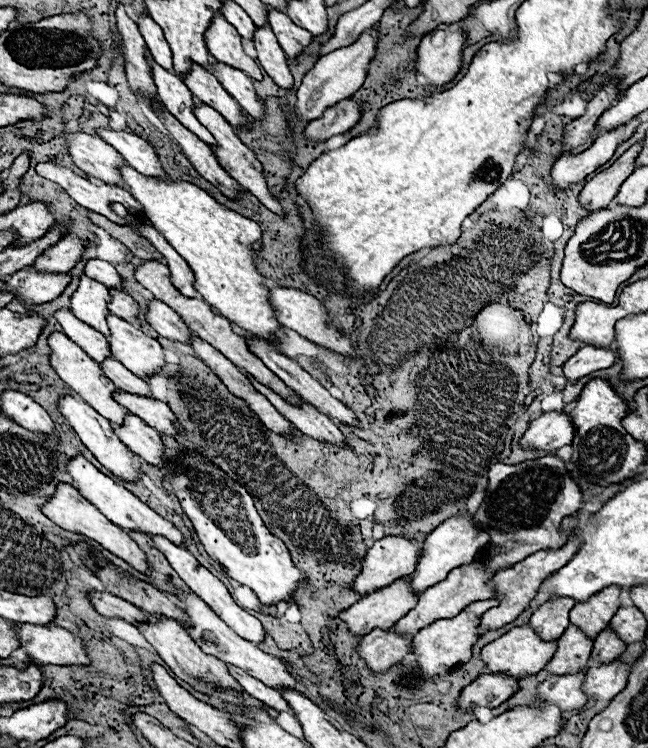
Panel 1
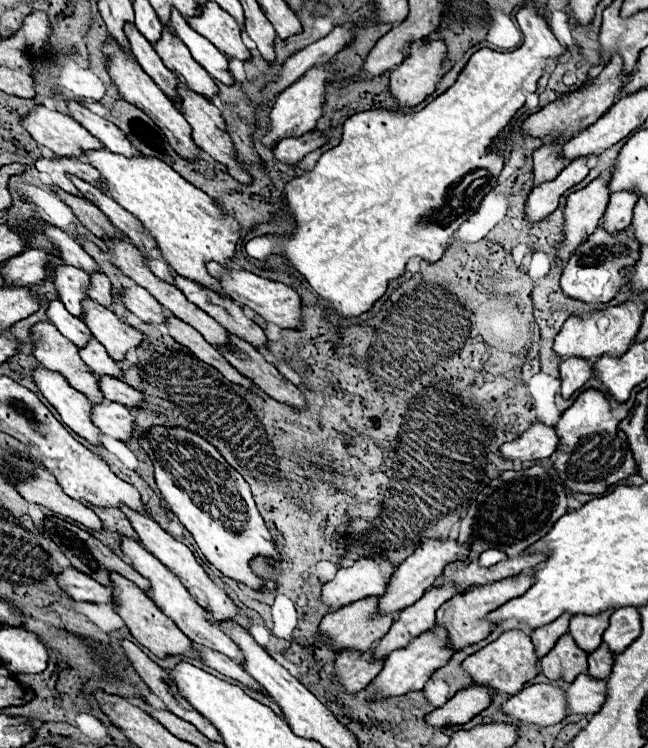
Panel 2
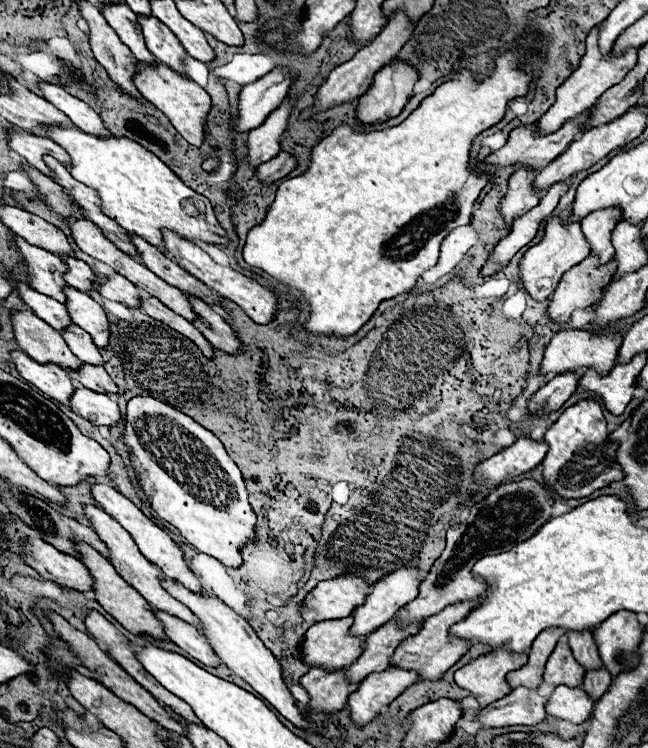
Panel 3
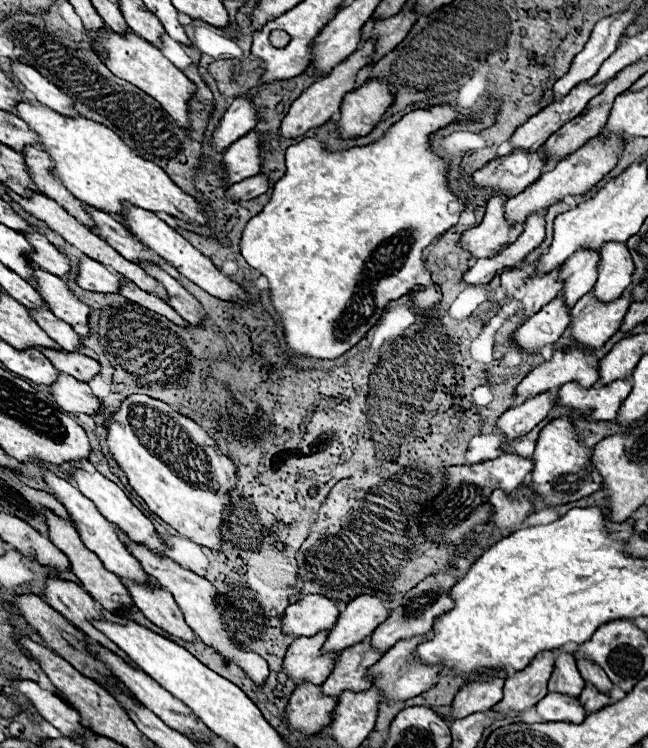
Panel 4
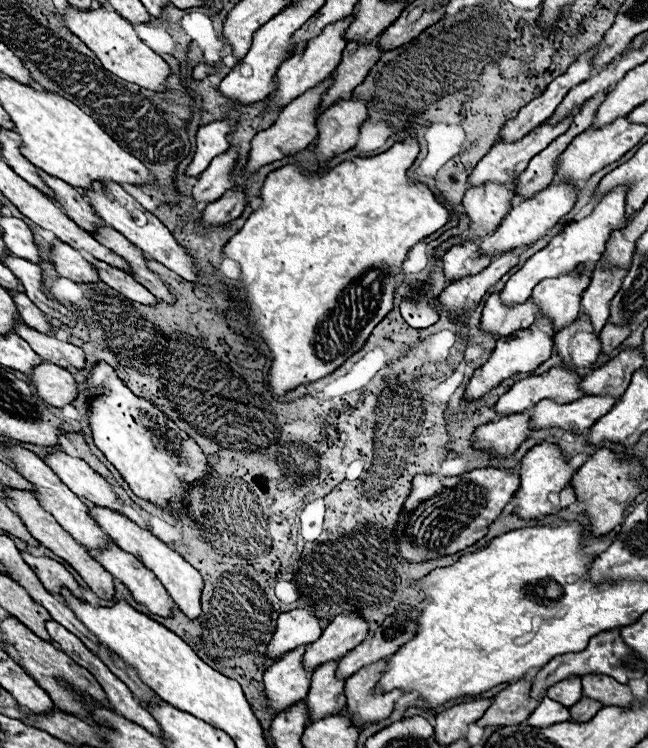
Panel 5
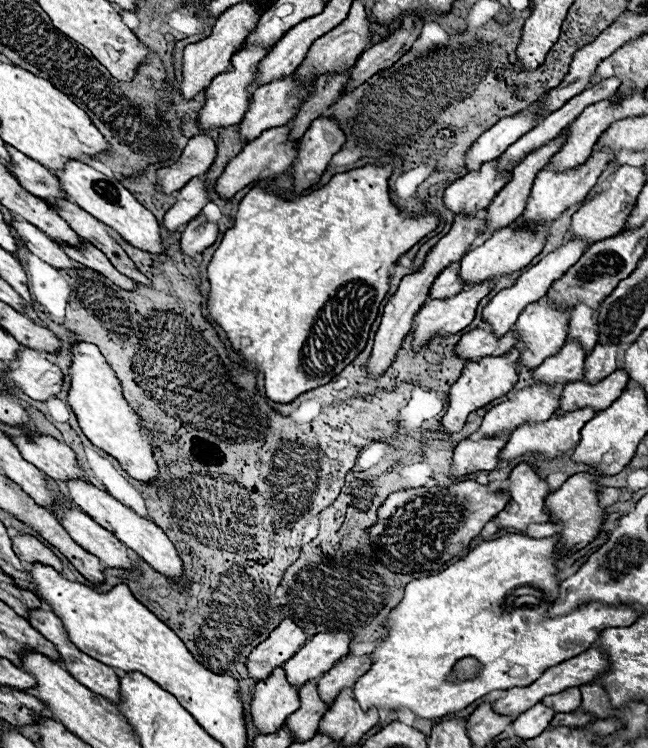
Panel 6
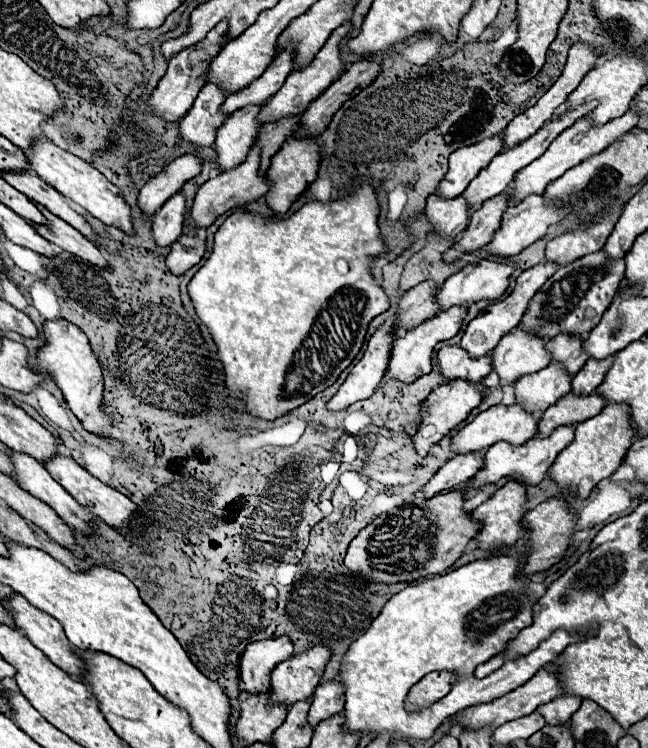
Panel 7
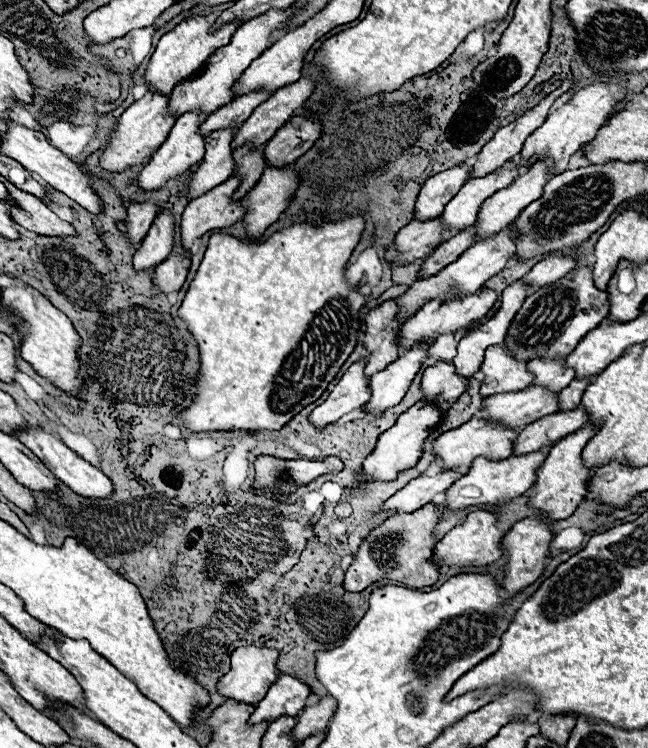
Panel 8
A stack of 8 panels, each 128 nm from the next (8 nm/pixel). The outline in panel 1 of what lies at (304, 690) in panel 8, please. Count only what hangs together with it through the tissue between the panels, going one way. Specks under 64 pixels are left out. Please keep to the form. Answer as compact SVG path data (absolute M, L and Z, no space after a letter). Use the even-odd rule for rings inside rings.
M468 514L450 518L448 522L440 524L438 528L434 528L428 538L424 540L424 548L416 560L416 570L410 578L410 588L414 590L414 594L420 594L424 590L428 590L430 586L446 580L446 576L450 574L450 570L462 566L462 564L470 564L474 562L474 556L488 544L488 534L478 530L472 522L472 518L468 518Z

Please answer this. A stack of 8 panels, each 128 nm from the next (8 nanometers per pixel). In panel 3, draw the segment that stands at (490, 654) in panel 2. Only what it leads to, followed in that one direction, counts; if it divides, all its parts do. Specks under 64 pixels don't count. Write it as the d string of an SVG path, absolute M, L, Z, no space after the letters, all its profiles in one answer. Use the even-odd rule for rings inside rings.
M492 650L490 654L480 656L460 668L454 674L454 680L478 700L480 708L486 708L490 702L500 700L510 692L506 674L522 668L526 660L526 654L506 654L504 650Z

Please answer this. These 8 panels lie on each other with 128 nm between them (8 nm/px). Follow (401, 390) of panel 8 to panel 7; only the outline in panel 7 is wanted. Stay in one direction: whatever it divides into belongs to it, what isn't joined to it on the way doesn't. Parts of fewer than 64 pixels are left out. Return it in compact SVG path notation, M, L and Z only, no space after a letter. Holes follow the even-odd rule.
M450 308L446 312L440 312L436 314L432 320L426 320L422 322L420 326L416 326L414 330L406 332L406 336L394 340L394 348L390 352L390 360L388 360L388 368L384 372L384 378L382 382L388 382L388 380L398 380L398 382L406 382L406 384L412 384L416 378L420 378L422 374L428 374L432 370L430 366L430 358L432 358L432 352L434 352L434 346L440 342L440 340L448 340L452 336L458 334L460 326L462 326L462 318L466 314L466 308Z

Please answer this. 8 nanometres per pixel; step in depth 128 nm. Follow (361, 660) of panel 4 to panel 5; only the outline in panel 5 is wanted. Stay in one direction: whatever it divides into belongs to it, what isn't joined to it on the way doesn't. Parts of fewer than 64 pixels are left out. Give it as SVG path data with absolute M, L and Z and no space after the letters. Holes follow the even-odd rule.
M338 660L326 662L326 666L320 666L312 672L310 680L310 692L306 696L306 710L308 710L308 724L338 714L342 706L346 704L342 686L344 680L334 678L334 670L338 666Z

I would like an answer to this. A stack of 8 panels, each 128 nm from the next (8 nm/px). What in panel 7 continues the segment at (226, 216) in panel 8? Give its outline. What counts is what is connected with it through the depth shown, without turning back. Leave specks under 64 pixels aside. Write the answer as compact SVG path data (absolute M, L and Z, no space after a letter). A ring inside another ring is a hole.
M250 150L248 158L242 164L238 164L230 172L222 172L216 178L210 178L208 182L204 182L200 186L200 190L196 192L194 204L190 208L190 216L188 216L190 226L192 228L208 228L224 212L244 208L250 202L254 202L260 196L264 196L266 192L268 192L268 182L266 182L264 176L258 176L258 150Z

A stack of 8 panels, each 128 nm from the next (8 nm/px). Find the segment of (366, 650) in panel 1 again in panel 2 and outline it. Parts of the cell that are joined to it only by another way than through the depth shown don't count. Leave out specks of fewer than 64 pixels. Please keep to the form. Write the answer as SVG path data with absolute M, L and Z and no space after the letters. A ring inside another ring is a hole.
M346 650L342 652L342 658L336 658L334 662L334 676L336 682L348 692L360 692L368 686L368 682L372 682L378 674L378 670L382 670L382 662L372 662L370 652L354 652L354 650Z

